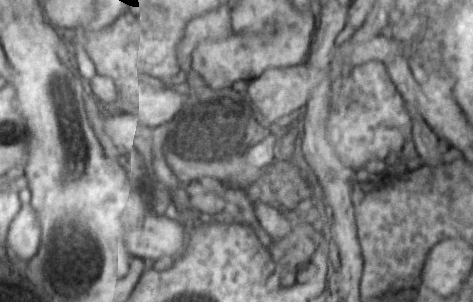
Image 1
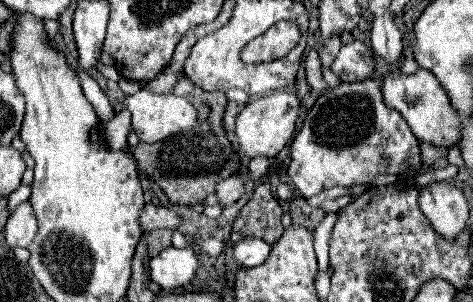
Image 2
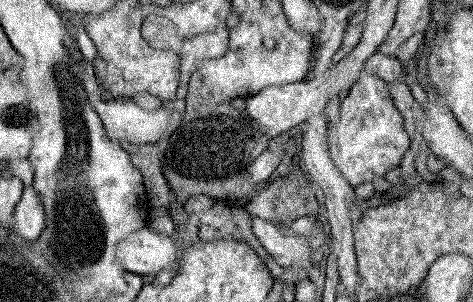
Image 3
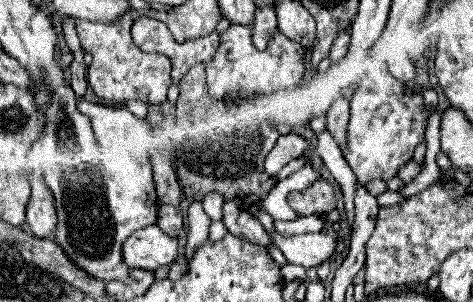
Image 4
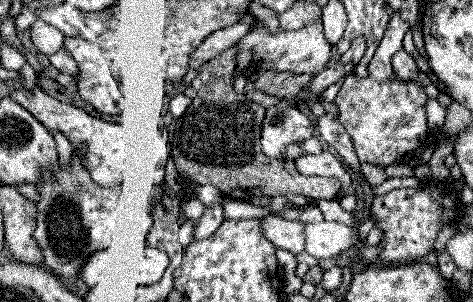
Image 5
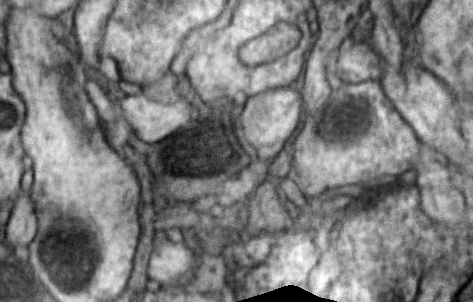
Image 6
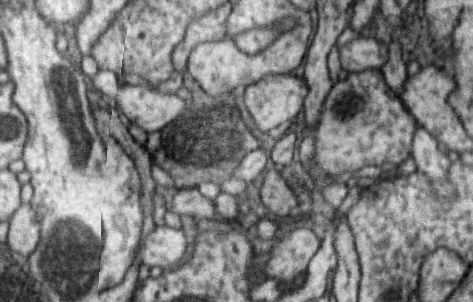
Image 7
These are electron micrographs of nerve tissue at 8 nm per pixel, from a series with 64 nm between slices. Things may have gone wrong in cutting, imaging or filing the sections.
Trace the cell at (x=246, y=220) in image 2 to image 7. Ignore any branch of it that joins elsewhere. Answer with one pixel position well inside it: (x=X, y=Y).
(x=278, y=197)

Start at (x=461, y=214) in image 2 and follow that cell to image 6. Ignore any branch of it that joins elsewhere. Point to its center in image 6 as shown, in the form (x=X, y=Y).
(x=441, y=200)

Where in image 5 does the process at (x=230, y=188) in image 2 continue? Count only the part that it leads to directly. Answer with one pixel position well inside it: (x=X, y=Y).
(x=284, y=124)

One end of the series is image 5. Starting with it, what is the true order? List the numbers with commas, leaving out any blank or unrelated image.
5, 4, 3, 1, 7, 6, 2

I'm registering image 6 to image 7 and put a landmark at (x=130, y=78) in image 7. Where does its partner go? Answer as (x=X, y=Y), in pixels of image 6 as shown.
(x=130, y=90)

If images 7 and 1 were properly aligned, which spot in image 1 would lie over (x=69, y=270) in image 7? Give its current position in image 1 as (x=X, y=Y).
(x=67, y=275)

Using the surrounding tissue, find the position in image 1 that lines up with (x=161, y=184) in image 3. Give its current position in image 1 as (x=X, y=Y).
(x=163, y=167)

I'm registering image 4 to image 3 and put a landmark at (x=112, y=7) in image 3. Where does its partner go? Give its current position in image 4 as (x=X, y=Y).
(x=102, y=10)

